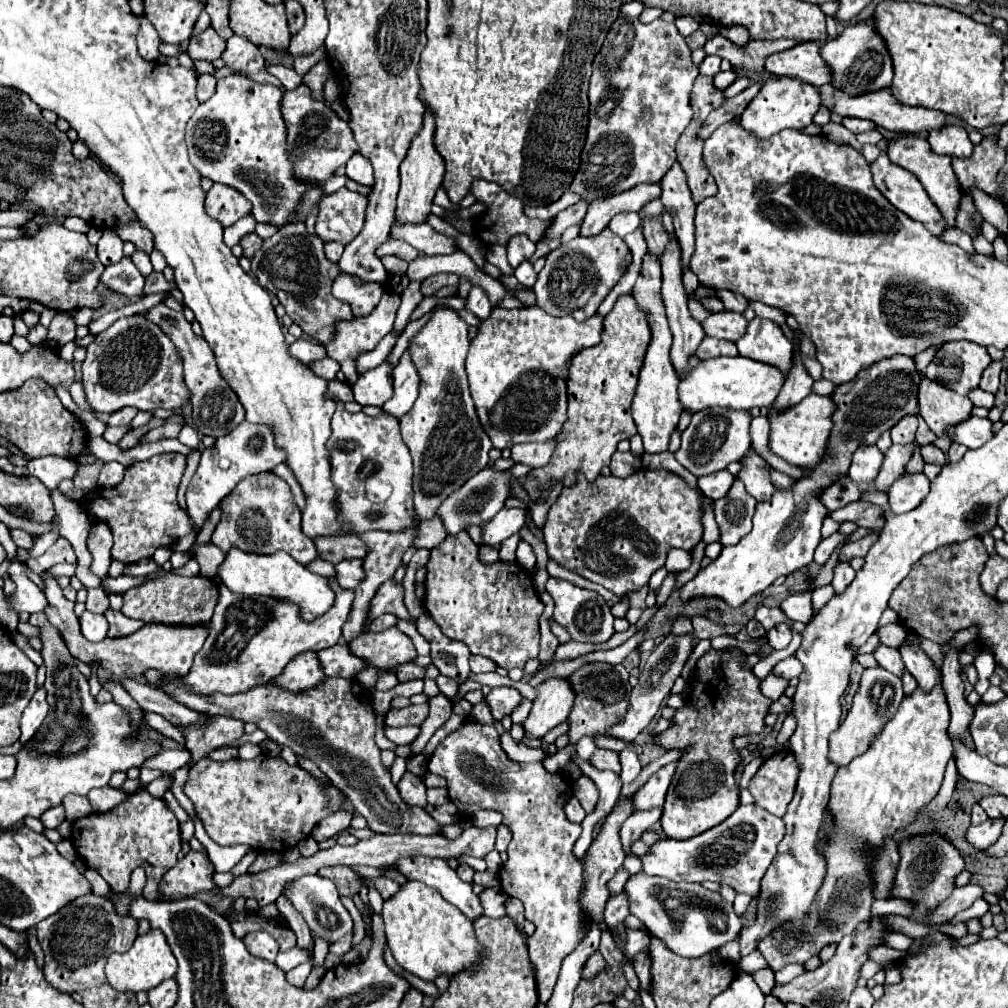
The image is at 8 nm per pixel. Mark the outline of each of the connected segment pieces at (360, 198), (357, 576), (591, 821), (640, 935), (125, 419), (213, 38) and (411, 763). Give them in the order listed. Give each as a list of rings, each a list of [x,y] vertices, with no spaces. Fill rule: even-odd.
[[[340,188],[326,194],[320,202],[320,212],[316,216],[316,234],[324,242],[350,244],[364,228],[368,196]]]
[[[360,558],[342,560],[340,564],[336,564],[336,580],[342,588],[354,590],[362,578],[364,578],[364,572],[362,572],[362,560]]]
[[[576,752],[571,755],[571,761],[582,768],[582,772],[586,776],[590,776],[600,792],[600,800],[596,804],[596,808],[582,820],[582,834],[578,838],[578,842],[574,844],[574,856],[576,858],[582,858],[584,852],[588,850],[590,842],[592,842],[592,832],[594,832],[594,826],[614,808],[618,796],[620,796],[620,788],[622,788],[622,782],[620,782],[620,776],[614,774],[614,772],[602,772],[602,770],[596,770],[592,768],[592,765],[584,760],[580,760],[580,757]]]
[[[626,928],[626,936],[626,950],[631,960],[636,954],[648,950],[651,938],[648,932]]]
[[[122,408],[120,412],[114,412],[110,418],[108,418],[108,426],[128,426],[130,420],[136,416],[136,408]]]
[[[214,28],[204,30],[200,36],[194,36],[188,44],[188,54],[192,60],[216,60],[226,48],[226,40],[216,34]]]
[[[410,756],[406,760],[406,766],[412,774],[418,774],[418,776],[424,776],[426,774],[426,756]]]

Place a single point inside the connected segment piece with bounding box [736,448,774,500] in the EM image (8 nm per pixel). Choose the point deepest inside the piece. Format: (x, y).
(754, 474)

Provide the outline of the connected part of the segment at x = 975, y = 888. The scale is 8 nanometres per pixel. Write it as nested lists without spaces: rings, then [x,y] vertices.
[[[968,884],[962,888],[956,888],[930,916],[928,920],[932,924],[942,924],[944,920],[950,920],[956,912],[970,908],[978,898],[984,896],[984,888],[978,884]]]

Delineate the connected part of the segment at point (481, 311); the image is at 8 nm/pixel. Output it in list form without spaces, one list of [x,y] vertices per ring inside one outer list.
[[[472,288],[468,298],[466,298],[466,306],[464,306],[468,312],[472,312],[474,316],[478,316],[480,320],[486,320],[490,316],[490,310],[492,310],[492,304],[488,302],[488,296],[484,294],[482,288]]]

